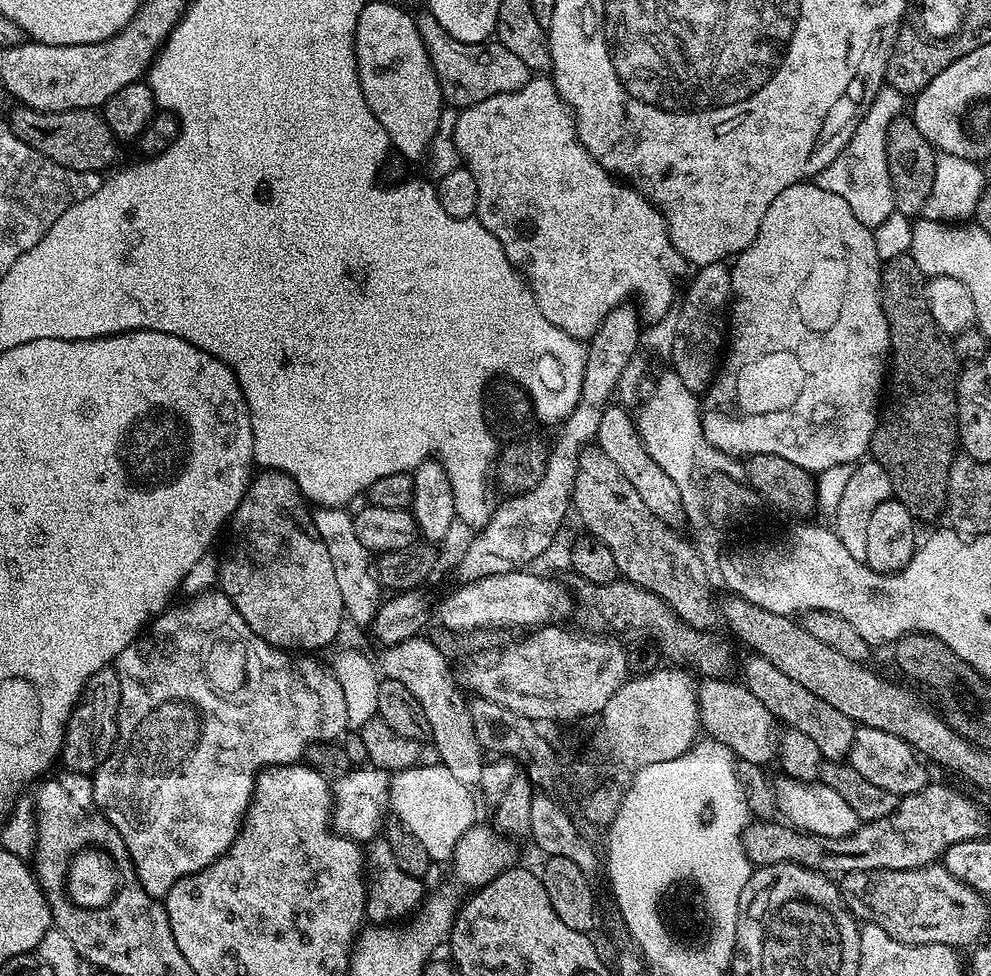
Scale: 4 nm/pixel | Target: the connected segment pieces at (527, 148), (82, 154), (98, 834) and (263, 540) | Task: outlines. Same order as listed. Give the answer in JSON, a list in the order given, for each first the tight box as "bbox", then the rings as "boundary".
[{"bbox":[454,79,686,342],"boundary":[[[529,79],[528,83],[522,85],[518,90],[491,96],[463,109],[456,119],[454,139],[456,139],[456,148],[460,152],[463,167],[468,168],[470,174],[474,174],[474,180],[478,182],[475,219],[479,220],[482,226],[486,226],[486,230],[490,230],[490,234],[494,234],[494,238],[498,238],[498,242],[506,250],[506,258],[510,258],[516,271],[527,280],[528,287],[532,289],[542,314],[546,314],[546,318],[551,324],[558,326],[560,330],[570,334],[574,339],[584,342],[600,329],[601,322],[610,314],[610,310],[614,310],[618,305],[632,298],[628,296],[640,295],[638,311],[645,321],[663,321],[667,317],[664,315],[671,308],[673,311],[674,301],[677,299],[676,276],[683,274],[684,268],[686,269],[686,261],[682,254],[678,254],[678,250],[670,238],[668,223],[665,222],[664,215],[635,188],[621,183],[581,146],[580,140],[576,136],[576,121],[572,109],[556,93],[556,86],[551,79]]]},{"bbox":[10,106,118,172],"boundary":[[[16,106],[12,112],[10,127],[18,138],[33,144],[38,151],[46,154],[51,160],[64,160],[64,165],[70,170],[84,168],[87,172],[104,172],[116,160],[116,147],[118,147],[116,135],[104,121],[103,115],[90,108],[70,109],[67,112],[39,112],[25,106]]]},{"bbox":[36,770,128,861],"boundary":[[[71,770],[61,771],[57,780],[45,779],[39,785],[40,798],[36,804],[36,827],[42,839],[42,852],[48,860],[56,860],[59,856],[76,854],[89,846],[103,850],[113,861],[128,860],[128,848],[124,844],[122,834],[114,830],[114,826],[100,813],[94,798],[92,776]]]},{"bbox":[219,470,346,650],"boundary":[[[271,470],[261,471],[259,474],[253,475],[252,483],[249,484],[250,497],[244,501],[244,508],[240,508],[240,515],[237,522],[233,523],[233,527],[241,531],[241,544],[238,547],[229,547],[228,557],[219,561],[219,591],[230,598],[230,602],[234,602],[234,606],[238,610],[238,614],[242,614],[242,618],[246,618],[246,622],[250,626],[250,630],[254,630],[254,634],[261,636],[268,644],[274,645],[275,648],[281,650],[312,650],[308,648],[324,648],[336,635],[340,632],[340,619],[344,620],[346,613],[344,608],[343,596],[338,588],[337,579],[334,574],[334,563],[330,560],[330,550],[327,549],[326,542],[321,542],[316,538],[316,530],[312,529],[308,516],[304,513],[304,507],[309,503],[308,500],[300,504],[300,497],[296,495],[300,487],[294,482],[292,476],[288,476],[284,472],[273,472]]]}]

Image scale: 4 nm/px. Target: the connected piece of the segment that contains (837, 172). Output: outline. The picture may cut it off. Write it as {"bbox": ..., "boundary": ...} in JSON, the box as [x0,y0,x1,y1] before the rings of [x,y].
{"bbox":[814,86,906,230],"boundary":[[[885,86],[871,97],[870,104],[872,109],[869,112],[867,109],[861,115],[848,145],[838,154],[838,158],[825,163],[824,169],[816,173],[814,182],[822,190],[830,190],[830,194],[846,198],[850,210],[854,210],[854,218],[874,230],[896,211],[896,199],[888,169],[888,127],[905,111],[906,96]]]}

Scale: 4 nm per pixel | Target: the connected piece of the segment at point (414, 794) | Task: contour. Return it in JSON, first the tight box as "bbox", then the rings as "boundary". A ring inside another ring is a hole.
{"bbox":[390,762,477,862],"boundary":[[[424,762],[397,773],[391,783],[390,808],[392,812],[396,811],[395,819],[405,824],[428,852],[436,852],[436,862],[440,862],[440,852],[452,852],[440,848],[440,844],[454,844],[452,828],[460,832],[460,824],[474,824],[477,819],[472,794],[473,789],[454,778],[447,766],[441,762]],[[444,828],[448,828],[448,832],[444,832]],[[432,844],[436,844],[436,848],[432,848]]]}

